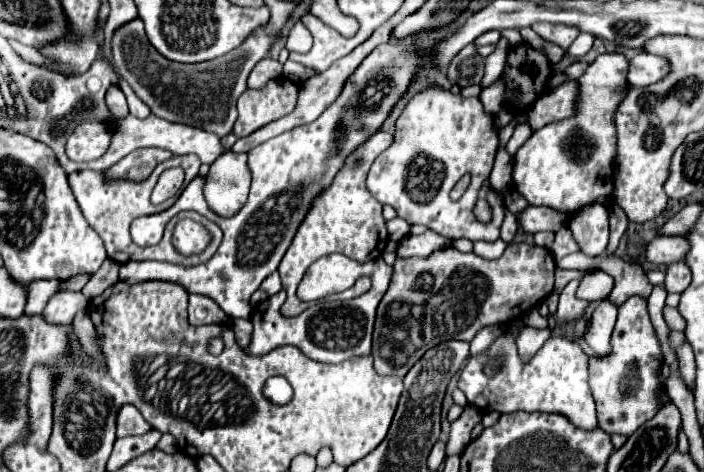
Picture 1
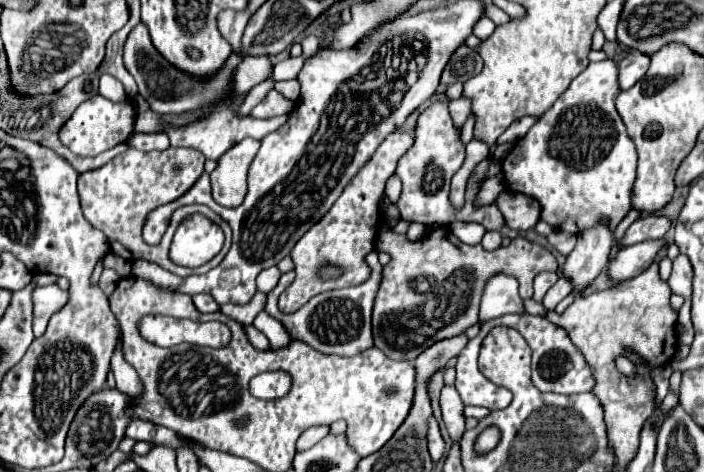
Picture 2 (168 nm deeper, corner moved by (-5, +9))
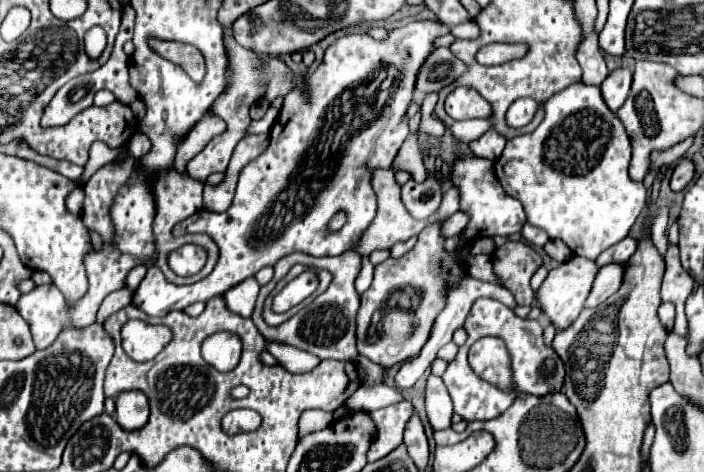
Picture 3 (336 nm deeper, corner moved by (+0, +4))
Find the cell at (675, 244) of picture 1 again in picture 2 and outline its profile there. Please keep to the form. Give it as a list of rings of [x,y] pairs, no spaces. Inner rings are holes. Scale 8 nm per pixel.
[[[655,239],[619,249],[617,255],[609,261],[607,277],[617,285],[643,273],[655,261],[661,247],[663,247],[663,239]]]

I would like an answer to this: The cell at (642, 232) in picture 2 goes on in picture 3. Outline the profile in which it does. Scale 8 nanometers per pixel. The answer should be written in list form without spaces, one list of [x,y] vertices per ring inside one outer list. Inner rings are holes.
[[[626,236],[624,240],[620,240],[620,242],[616,242],[614,246],[606,248],[606,250],[596,258],[596,262],[598,262],[598,266],[610,264],[610,262],[626,262],[626,260],[630,260],[630,256],[636,252],[636,248],[638,248],[638,240],[632,238],[632,236]]]

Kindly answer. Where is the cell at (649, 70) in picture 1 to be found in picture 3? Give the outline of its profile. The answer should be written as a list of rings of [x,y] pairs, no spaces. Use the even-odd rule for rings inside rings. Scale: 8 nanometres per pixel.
[[[618,68],[618,70],[610,72],[608,78],[600,84],[602,96],[612,112],[616,112],[624,104],[628,92],[630,92],[630,84],[632,84],[632,70],[628,70],[628,68]]]

